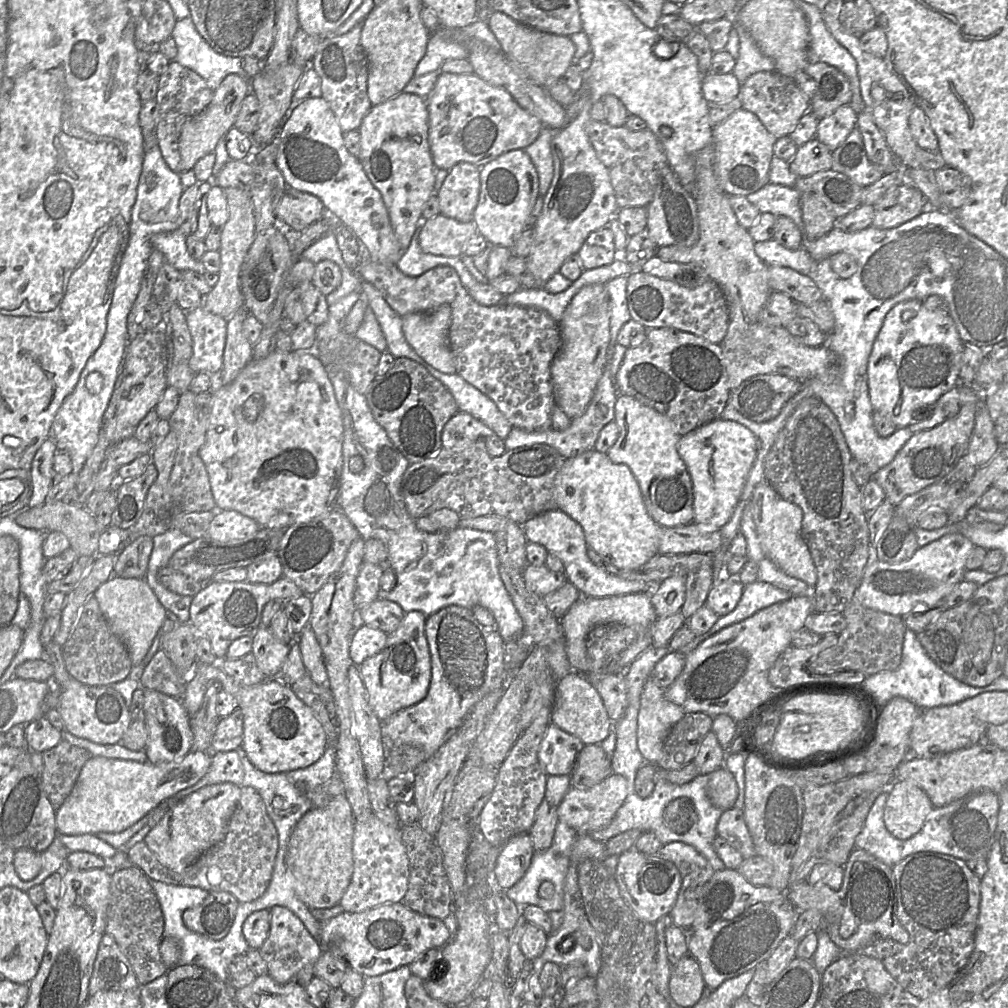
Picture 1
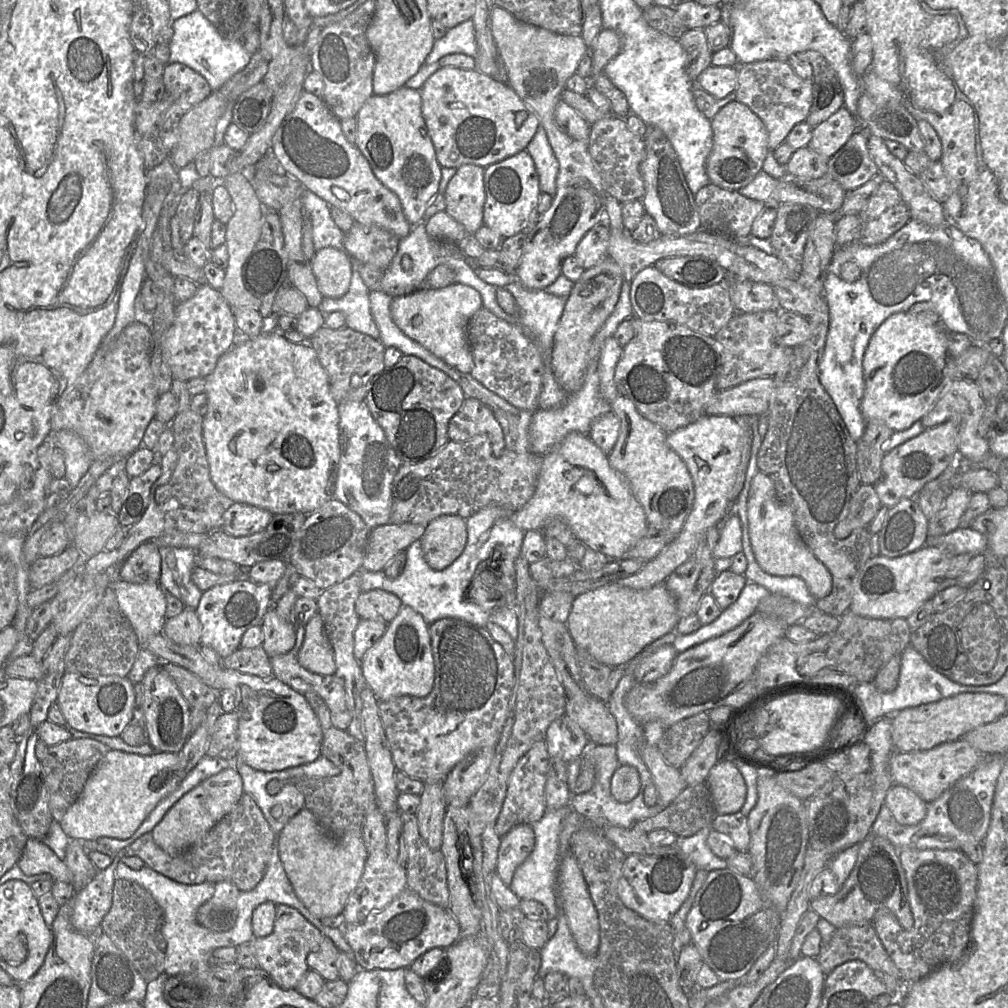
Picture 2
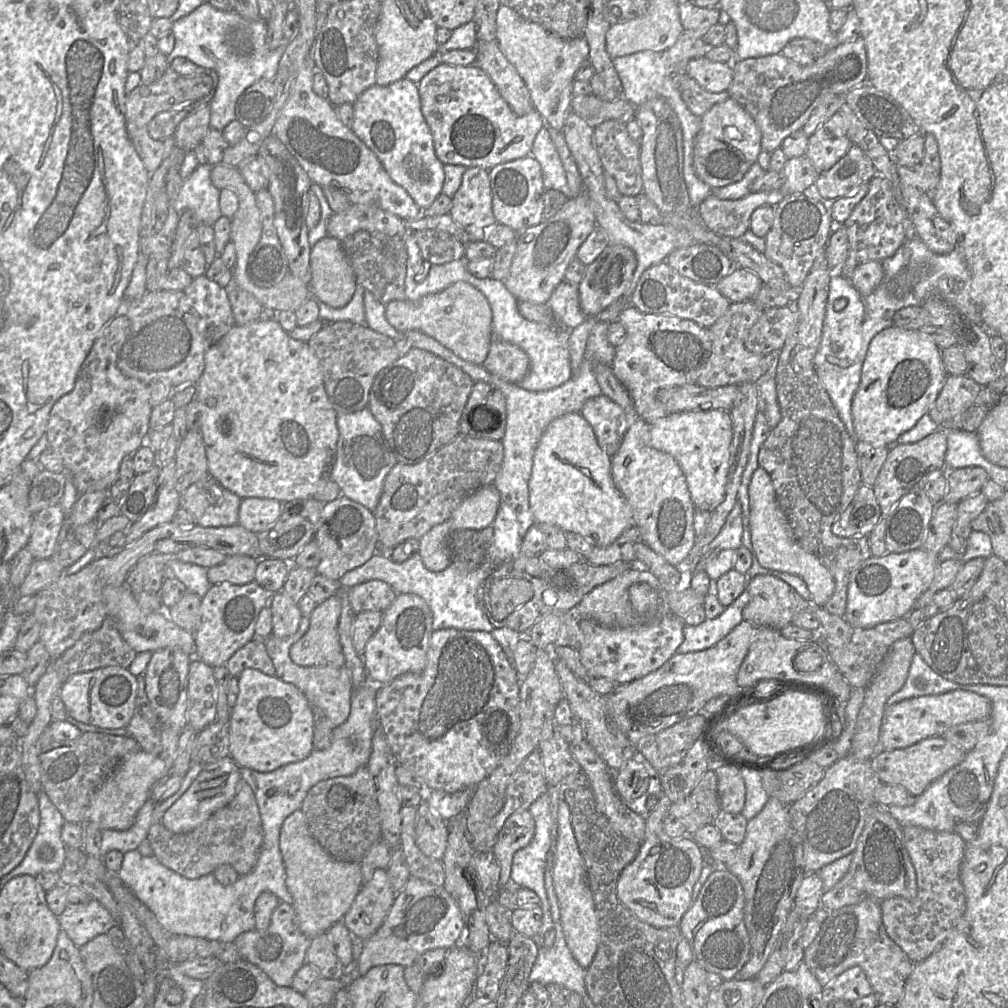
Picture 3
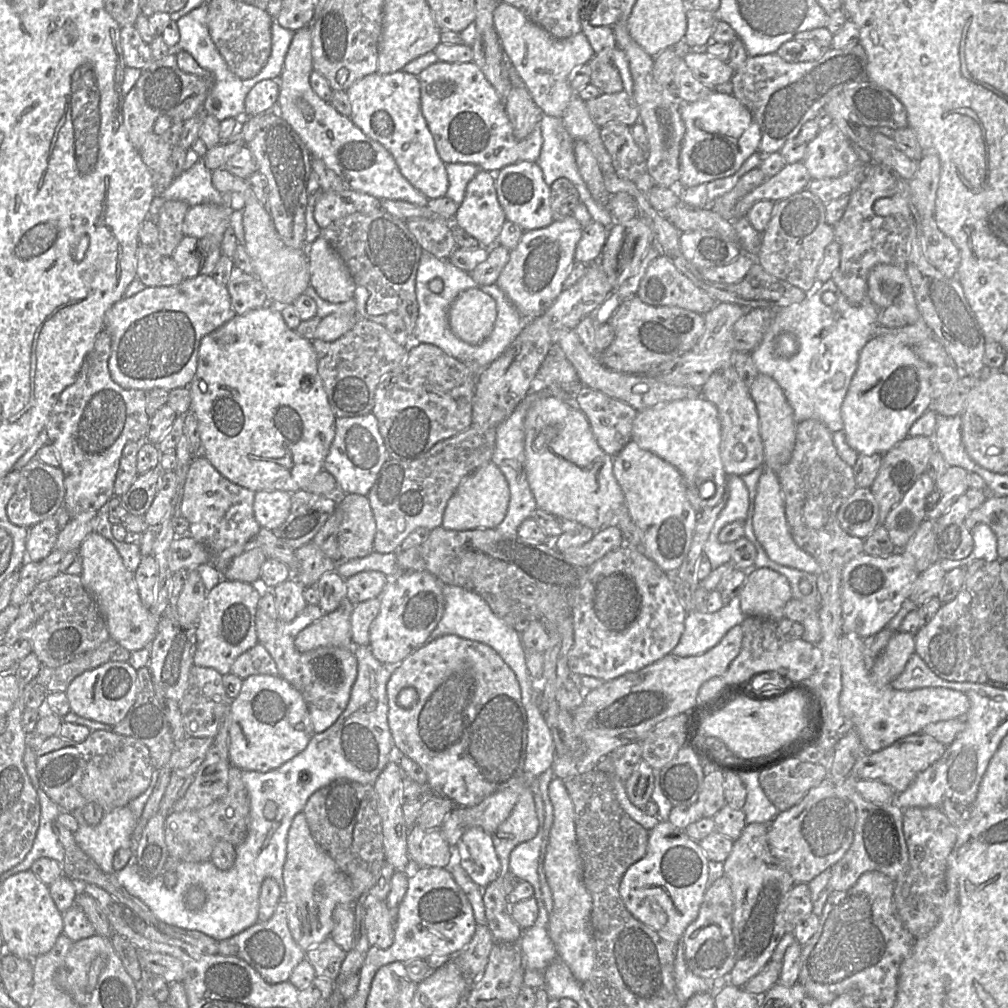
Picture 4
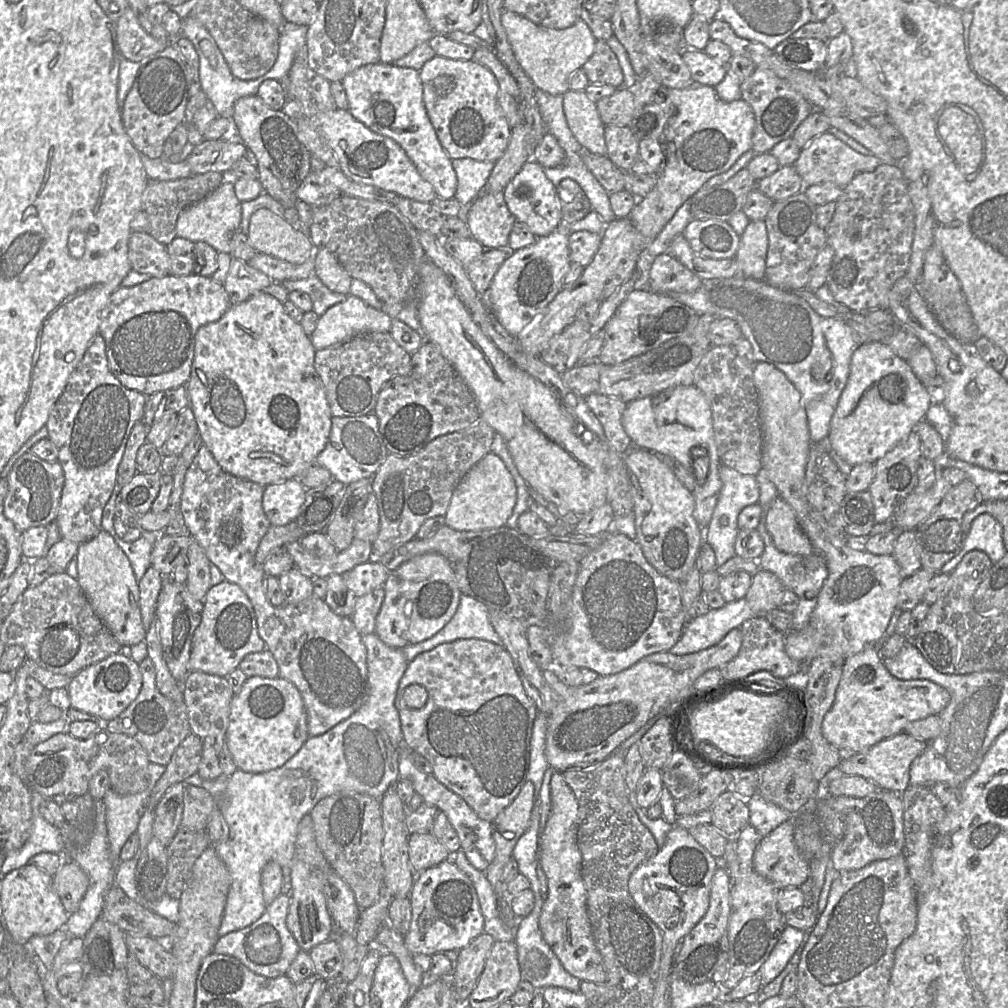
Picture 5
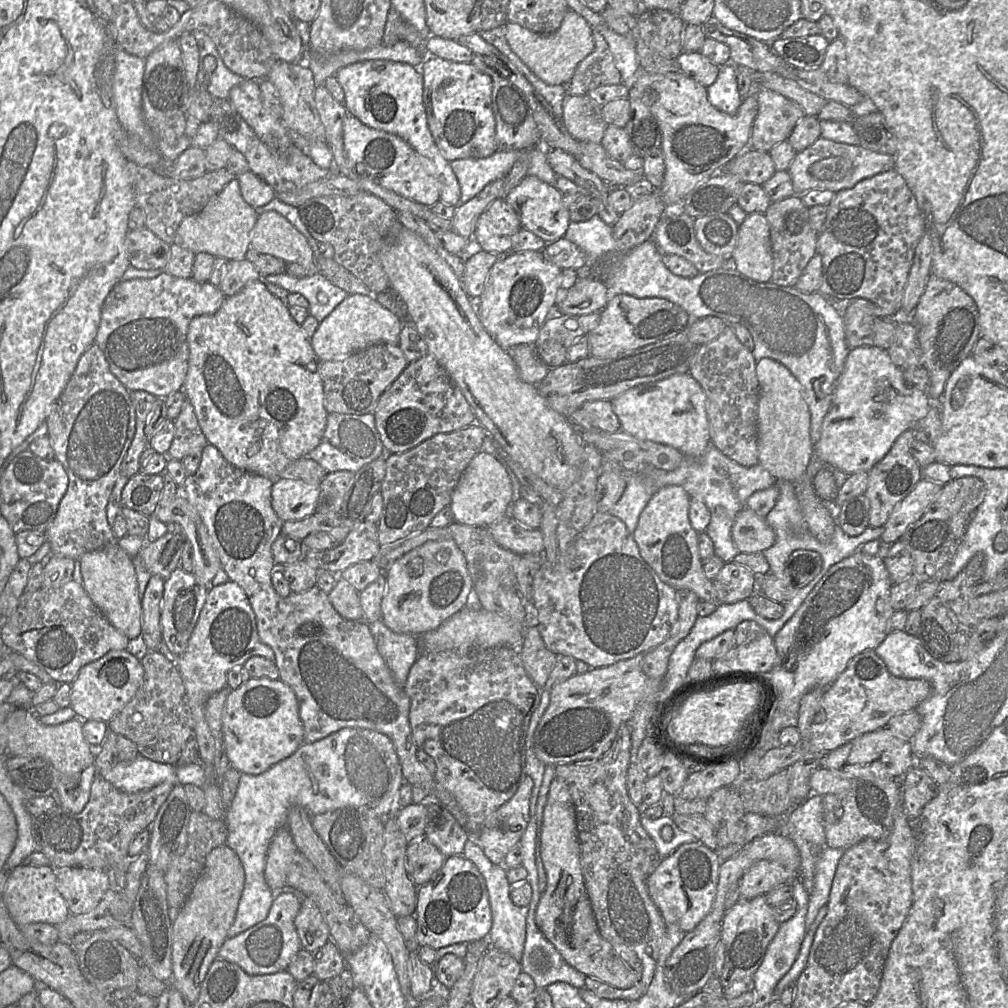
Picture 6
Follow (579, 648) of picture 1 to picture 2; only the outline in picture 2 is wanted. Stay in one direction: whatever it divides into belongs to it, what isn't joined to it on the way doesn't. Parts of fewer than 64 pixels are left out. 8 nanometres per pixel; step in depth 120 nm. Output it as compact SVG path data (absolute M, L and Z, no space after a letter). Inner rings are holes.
M611 583L575 597L565 624L576 648L614 668L626 666L653 641L674 632L678 621L676 597L664 583L642 590Z

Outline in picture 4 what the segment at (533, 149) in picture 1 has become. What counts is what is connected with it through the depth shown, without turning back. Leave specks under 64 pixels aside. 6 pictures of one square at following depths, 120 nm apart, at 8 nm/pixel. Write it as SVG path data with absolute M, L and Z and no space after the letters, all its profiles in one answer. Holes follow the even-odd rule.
M542 114L539 127L542 132L543 143L537 163L543 172L545 183L550 187L557 179L566 178L570 180L577 189L581 202L587 207L593 219L592 222L602 224L610 232L611 226L615 223L614 217L608 207L600 205L593 199L587 185L581 177L574 153L575 141L566 130L563 119Z

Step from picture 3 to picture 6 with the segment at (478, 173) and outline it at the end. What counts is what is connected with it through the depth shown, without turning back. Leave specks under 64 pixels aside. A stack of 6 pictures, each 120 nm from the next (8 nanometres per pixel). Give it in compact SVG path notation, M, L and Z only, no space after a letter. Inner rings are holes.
M497 198L478 218L472 238L475 247L504 256L511 252L513 238L520 228L521 224L514 209L504 199Z

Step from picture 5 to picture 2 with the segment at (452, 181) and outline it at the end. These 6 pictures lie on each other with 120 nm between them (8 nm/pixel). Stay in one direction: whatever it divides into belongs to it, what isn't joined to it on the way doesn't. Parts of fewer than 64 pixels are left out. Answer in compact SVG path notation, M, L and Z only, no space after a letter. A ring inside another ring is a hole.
M406 85L387 95L373 94L357 116L356 147L368 160L378 180L400 199L411 226L424 220L427 206L438 193L441 169L422 115L420 90Z

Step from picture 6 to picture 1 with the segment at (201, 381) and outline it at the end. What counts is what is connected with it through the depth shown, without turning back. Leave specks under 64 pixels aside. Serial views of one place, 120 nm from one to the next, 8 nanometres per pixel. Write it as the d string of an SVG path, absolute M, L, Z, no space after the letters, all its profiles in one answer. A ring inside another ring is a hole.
M314 346L310 350L281 352L275 350L263 359L253 359L240 371L229 384L221 385L215 381L212 393L212 406L208 417L206 441L200 449L211 485L213 498L217 510L235 510L254 519L261 528L287 529L297 523L305 523L316 517L327 514L336 506L340 488L340 477L343 467L343 419L341 409L336 401L334 388L318 359Z

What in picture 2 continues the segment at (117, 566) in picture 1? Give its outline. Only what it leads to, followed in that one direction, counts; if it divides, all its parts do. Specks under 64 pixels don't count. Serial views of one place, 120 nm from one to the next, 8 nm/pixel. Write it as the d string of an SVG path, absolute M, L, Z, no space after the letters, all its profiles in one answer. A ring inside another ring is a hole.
M153 541L139 545L122 563L119 578L133 584L158 584L161 572L159 548Z

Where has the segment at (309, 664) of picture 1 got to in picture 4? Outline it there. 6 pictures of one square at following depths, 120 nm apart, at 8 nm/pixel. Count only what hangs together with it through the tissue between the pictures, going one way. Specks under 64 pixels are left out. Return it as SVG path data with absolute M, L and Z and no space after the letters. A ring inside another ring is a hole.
M343 602L335 611L324 614L320 620L302 630L294 640L296 650L304 653L332 646L353 651L352 607L348 602Z

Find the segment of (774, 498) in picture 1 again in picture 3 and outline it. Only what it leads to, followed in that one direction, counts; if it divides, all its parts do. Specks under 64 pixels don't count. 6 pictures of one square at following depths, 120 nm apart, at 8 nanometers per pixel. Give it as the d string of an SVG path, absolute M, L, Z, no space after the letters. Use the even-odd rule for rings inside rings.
M758 467L753 473L748 495L751 542L760 565L769 570L799 576L805 581L812 595L812 602L823 606L834 593L834 578L815 555L805 550L794 539L789 521L778 504L771 478L762 467Z

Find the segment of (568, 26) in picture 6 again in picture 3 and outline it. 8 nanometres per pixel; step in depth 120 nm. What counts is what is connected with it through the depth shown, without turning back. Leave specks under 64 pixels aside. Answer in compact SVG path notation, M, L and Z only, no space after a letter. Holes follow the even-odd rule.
M500 4L496 16L496 40L525 83L533 107L546 126L562 131L571 111L575 74L589 56L589 47L584 37L562 39L540 24L526 20L513 9Z

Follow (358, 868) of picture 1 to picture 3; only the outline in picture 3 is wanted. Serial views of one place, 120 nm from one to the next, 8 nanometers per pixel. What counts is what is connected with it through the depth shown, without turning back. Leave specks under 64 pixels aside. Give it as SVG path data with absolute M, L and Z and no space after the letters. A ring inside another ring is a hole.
M378 869L371 880L362 885L342 922L353 937L366 940L381 927L395 896L387 870Z

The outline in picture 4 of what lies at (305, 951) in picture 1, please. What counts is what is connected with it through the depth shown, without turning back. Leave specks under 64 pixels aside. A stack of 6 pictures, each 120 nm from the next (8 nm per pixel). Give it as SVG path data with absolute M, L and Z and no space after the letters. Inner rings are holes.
M284 900L279 901L267 922L257 922L239 934L220 941L218 954L244 960L269 984L288 981L294 968L306 957L306 952L294 941L289 930Z

